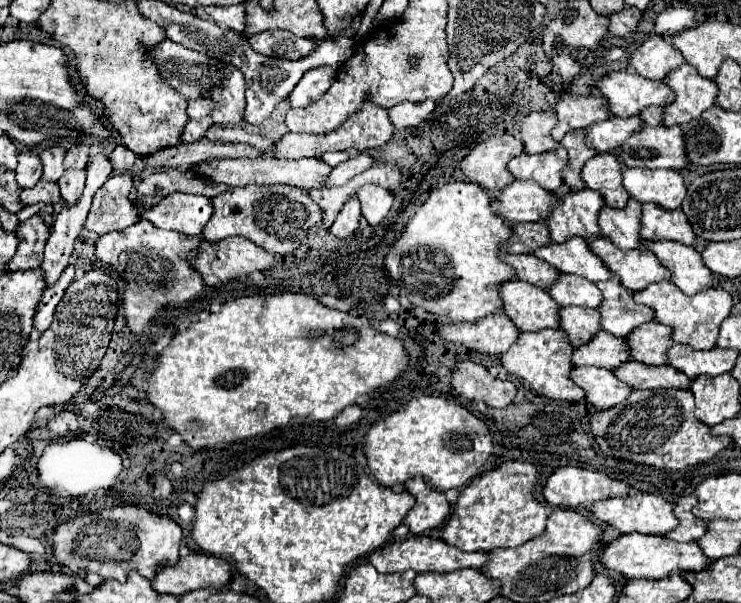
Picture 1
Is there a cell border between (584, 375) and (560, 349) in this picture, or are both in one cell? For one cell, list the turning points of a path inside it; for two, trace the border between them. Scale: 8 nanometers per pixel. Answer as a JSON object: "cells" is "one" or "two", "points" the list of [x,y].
{"cells":"two","points":[[576,367],[574,372],[571,372],[572,379],[575,381],[575,384],[578,384],[585,390],[586,397],[584,399]]}

